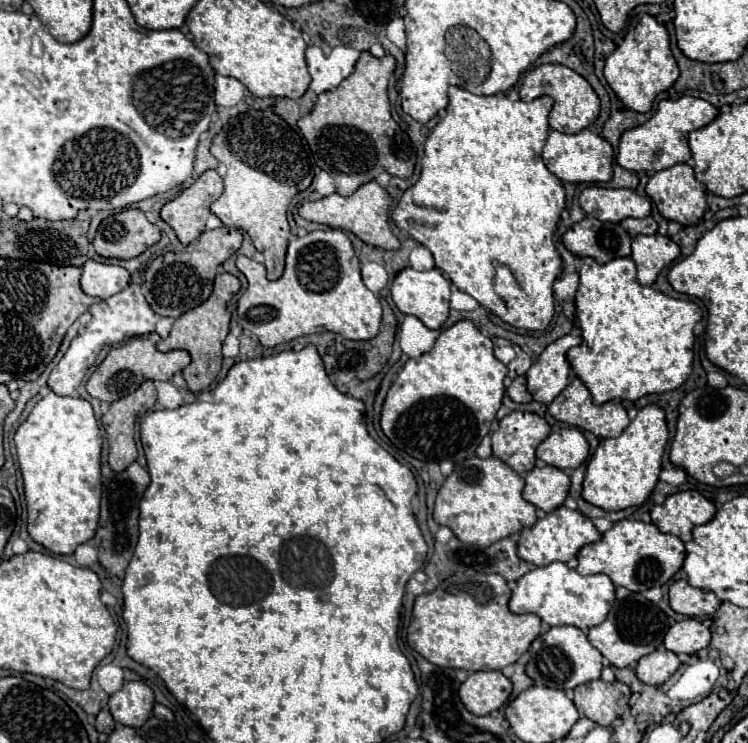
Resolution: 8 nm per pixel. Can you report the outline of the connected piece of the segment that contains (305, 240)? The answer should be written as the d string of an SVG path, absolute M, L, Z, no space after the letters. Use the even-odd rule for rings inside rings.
M330 228L292 238L286 270L276 282L268 282L264 264L252 258L238 256L236 266L248 278L248 288L238 298L238 324L254 334L262 346L274 348L276 344L316 332L336 332L348 340L370 340L378 334L382 320L380 300L364 286L360 260L342 230Z

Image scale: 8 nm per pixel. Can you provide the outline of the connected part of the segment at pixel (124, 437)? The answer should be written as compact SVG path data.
M152 380L142 382L142 386L126 398L120 398L102 416L102 424L110 442L110 468L114 472L126 470L136 458L138 448L134 440L134 422L138 410L150 410L156 402L156 386Z

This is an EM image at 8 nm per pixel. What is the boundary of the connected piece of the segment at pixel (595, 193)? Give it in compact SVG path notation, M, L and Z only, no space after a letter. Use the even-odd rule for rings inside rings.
M588 186L580 194L580 206L588 216L602 222L622 222L626 218L646 218L650 202L634 190L616 190L602 186Z

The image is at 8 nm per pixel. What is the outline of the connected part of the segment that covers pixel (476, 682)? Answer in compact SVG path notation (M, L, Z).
M498 670L474 672L460 686L458 694L472 714L486 716L508 702L512 694L512 682Z

